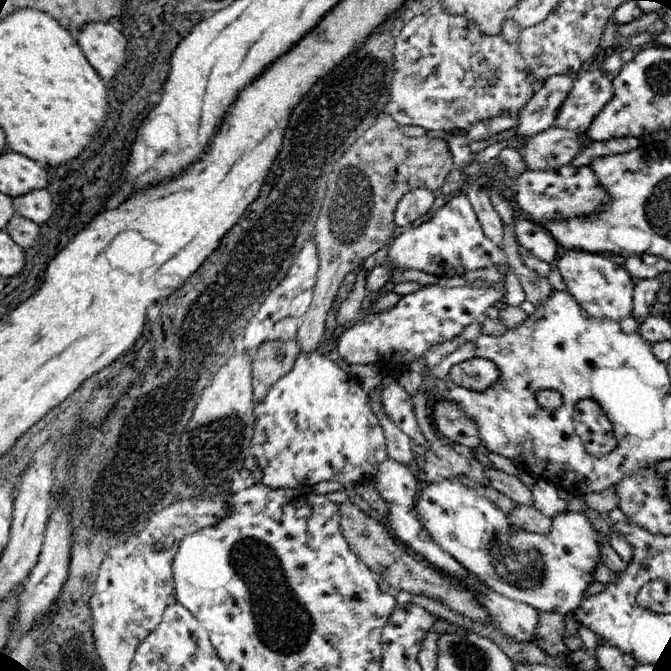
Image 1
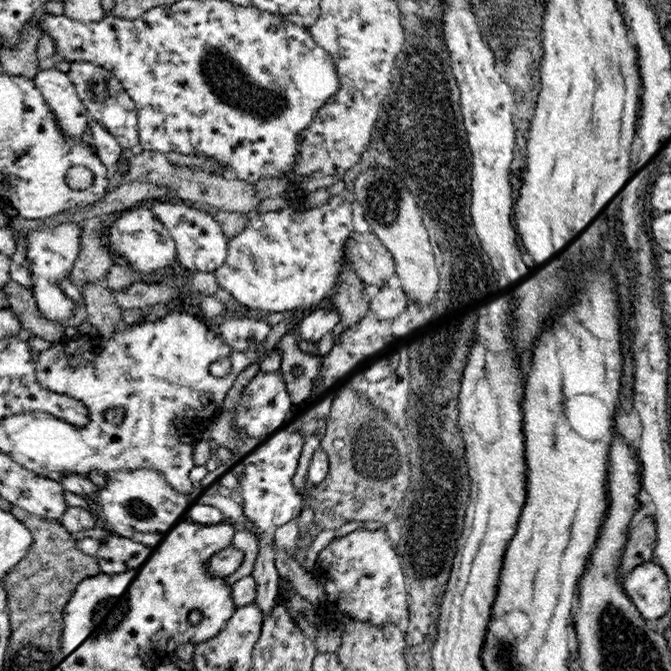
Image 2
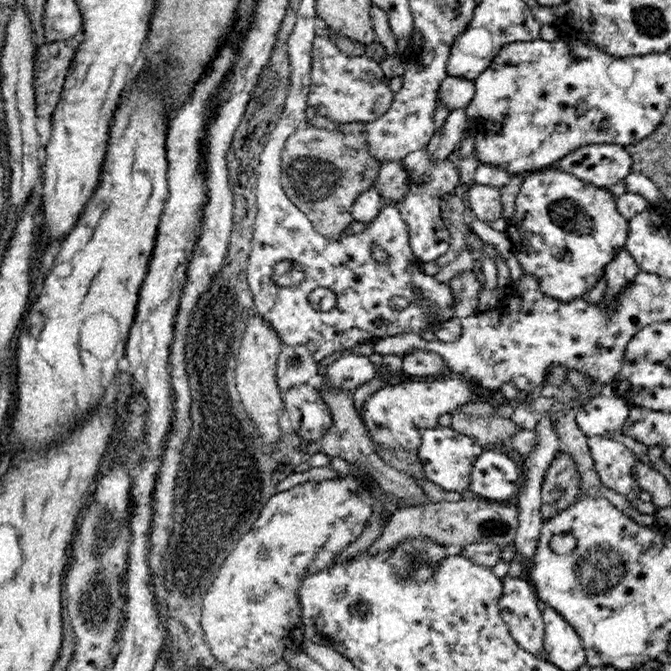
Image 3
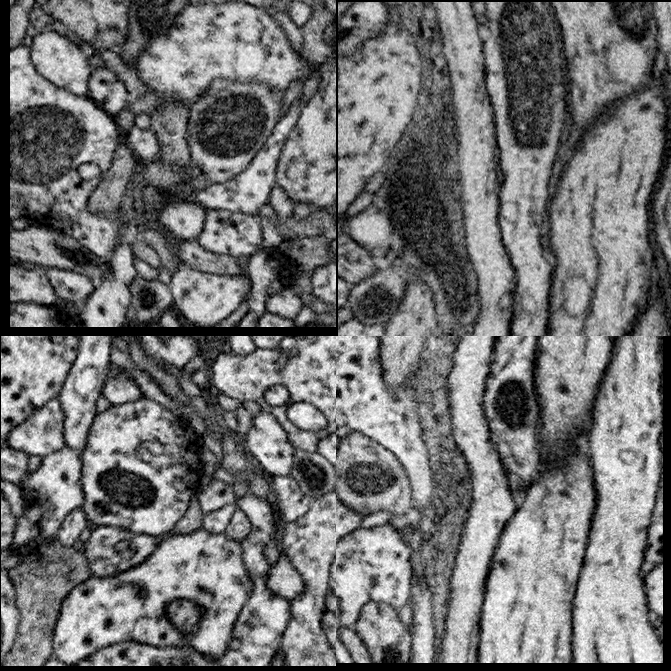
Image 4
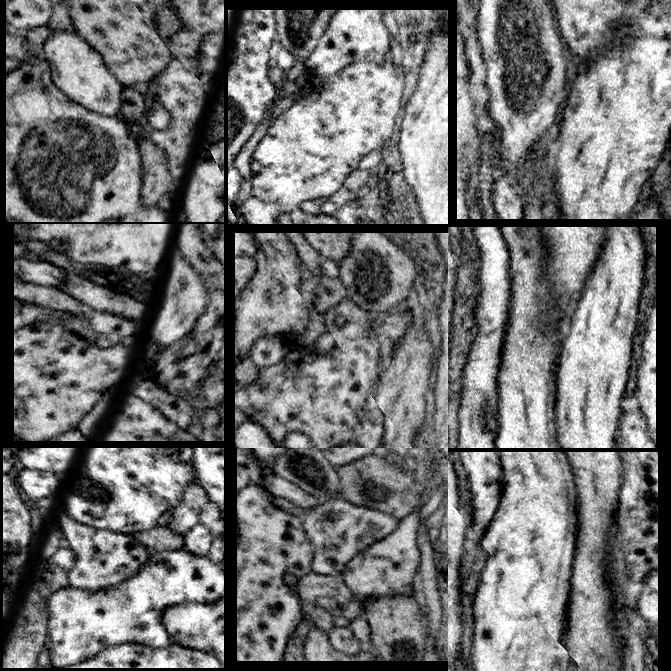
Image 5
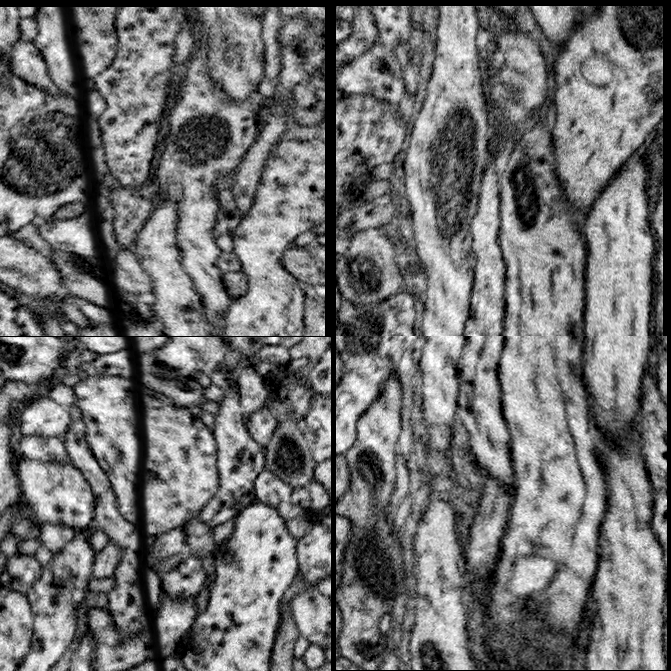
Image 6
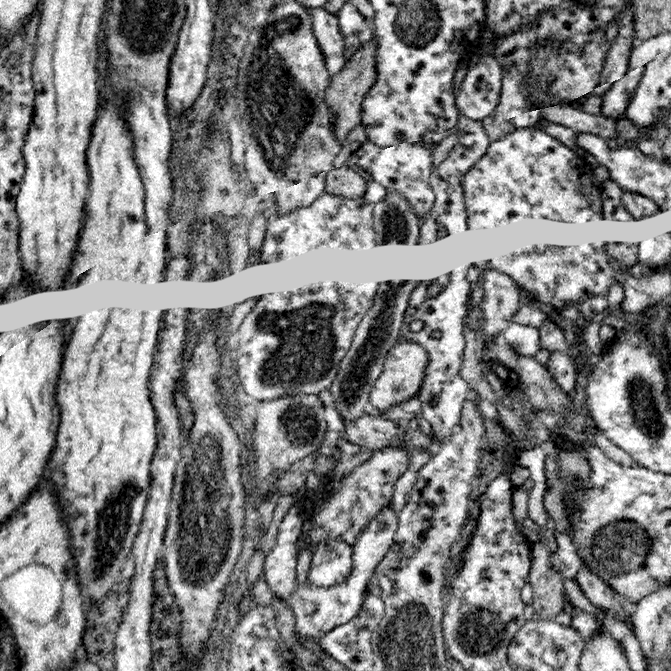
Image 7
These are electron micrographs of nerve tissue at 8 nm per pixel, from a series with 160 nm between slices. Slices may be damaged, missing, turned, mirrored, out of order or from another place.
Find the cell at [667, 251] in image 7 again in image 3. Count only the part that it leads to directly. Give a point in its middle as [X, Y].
[528, 330]

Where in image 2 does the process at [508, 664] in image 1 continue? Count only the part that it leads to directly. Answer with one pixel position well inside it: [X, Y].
[70, 111]

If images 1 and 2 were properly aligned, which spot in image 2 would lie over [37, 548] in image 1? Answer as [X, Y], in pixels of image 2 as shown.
[467, 4]

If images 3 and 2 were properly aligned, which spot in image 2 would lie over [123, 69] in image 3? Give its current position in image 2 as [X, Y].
[584, 546]

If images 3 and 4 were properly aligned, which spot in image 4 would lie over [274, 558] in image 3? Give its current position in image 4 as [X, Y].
[360, 112]

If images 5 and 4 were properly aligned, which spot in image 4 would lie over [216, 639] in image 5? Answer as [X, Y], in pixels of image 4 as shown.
[223, 634]

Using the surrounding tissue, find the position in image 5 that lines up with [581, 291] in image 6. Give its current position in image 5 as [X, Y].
[577, 285]

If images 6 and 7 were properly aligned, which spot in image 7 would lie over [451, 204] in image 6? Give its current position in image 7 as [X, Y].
[205, 466]

